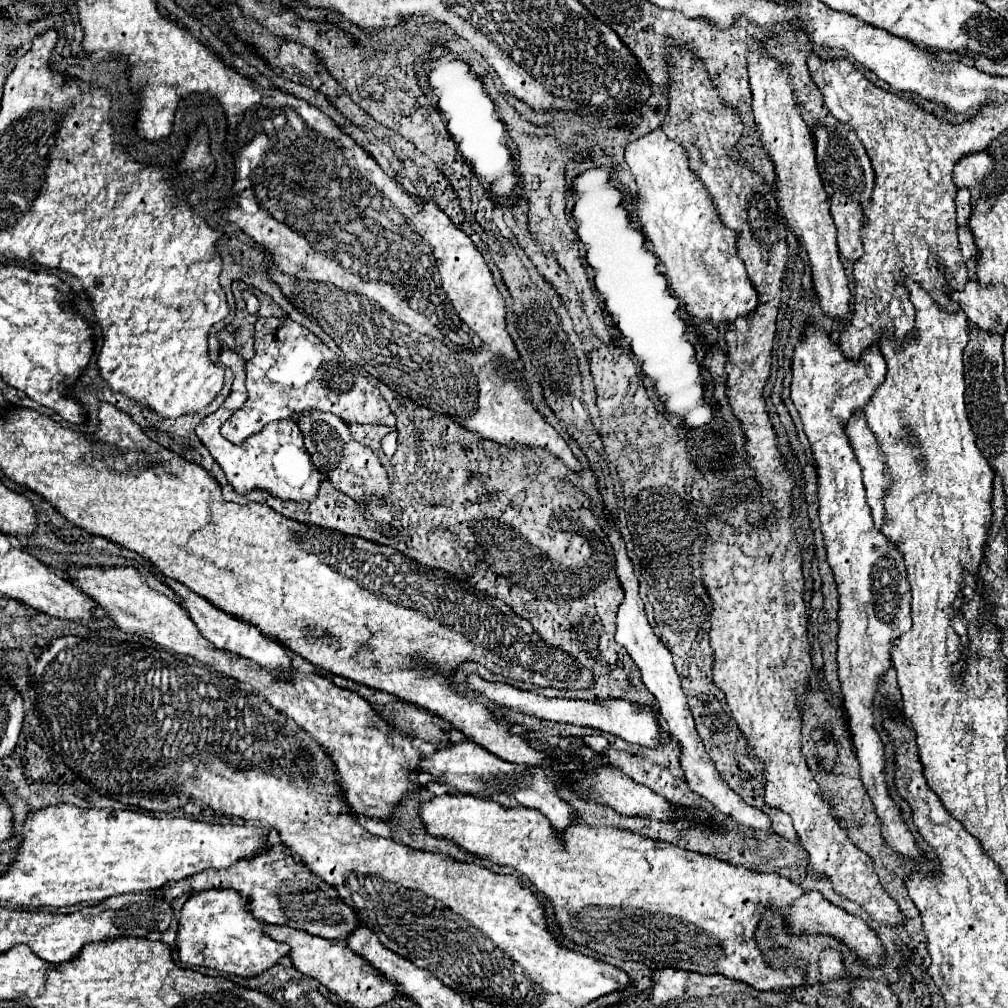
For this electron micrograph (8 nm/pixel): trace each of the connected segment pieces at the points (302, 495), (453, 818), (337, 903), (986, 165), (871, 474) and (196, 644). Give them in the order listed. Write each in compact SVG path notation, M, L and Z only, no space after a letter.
M224 349L220 353L220 363L230 367L234 371L234 385L228 399L220 405L220 409L208 417L204 417L196 429L198 439L204 443L204 447L210 451L214 461L224 469L228 483L238 491L240 495L250 493L252 489L260 489L270 493L278 499L290 499L290 501L312 501L318 493L318 487L324 479L324 475L312 465L308 451L304 449L304 441L300 435L298 425L292 419L282 419L268 423L260 433L246 439L242 445L234 445L228 439L220 435L220 419L230 419L236 407L242 407L246 401L246 361L230 349Z
M464 793L434 797L420 807L420 817L430 835L450 839L464 851L490 859L496 865L508 865L526 875L534 887L552 901L556 911L556 921L564 931L564 937L588 945L588 949L600 955L612 955L614 959L642 961L650 969L684 969L702 975L720 973L724 977L748 983L760 991L770 989L796 989L808 985L806 963L784 969L772 969L756 945L756 929L762 919L762 911L770 907L774 913L782 915L784 923L796 935L832 935L846 943L850 951L868 965L876 969L884 963L886 953L878 935L854 915L832 905L822 897L820 891L804 891L788 877L776 873L756 873L742 865L730 865L710 855L700 855L684 851L676 845L648 839L618 827L590 827L584 823L572 823L564 835L554 833L550 821L536 809L516 809L502 807L496 801L478 799Z
M270 849L260 853L252 861L238 861L228 869L220 871L204 871L196 877L188 877L172 887L166 887L170 897L178 897L190 891L204 891L204 889L234 889L242 895L252 897L252 915L264 923L272 925L288 925L294 929L302 929L310 935L324 937L328 941L346 941L350 933L360 927L360 921L352 907L340 901L340 895L332 885L320 881L296 855L288 855L284 851Z
M986 151L968 153L968 157L962 157L956 163L952 181L956 181L956 187L974 187L980 185L992 169L994 169L994 161L992 157L988 157Z
M858 409L850 417L850 421L846 425L846 435L856 453L858 463L862 465L866 501L870 505L874 525L876 525L876 529L882 531L882 527L884 527L884 489L888 489L888 471L884 469L884 453L880 453L880 445L876 445L876 437L872 437L872 431L868 431L862 409Z
M70 567L68 569L68 575L80 583L80 589L90 595L98 605L100 609L106 611L106 615L118 625L120 631L126 631L126 633L138 633L140 637L146 637L162 647L168 647L176 653L182 653L182 655L190 655L194 657L196 661L200 663L206 663L206 665L212 665L212 667L218 667L218 649L200 635L200 631L196 629L196 625L192 625L188 613L172 599L168 599L166 595L154 591L148 583L146 583L146 577L142 577L134 567L112 567L112 569L98 569L98 567Z

